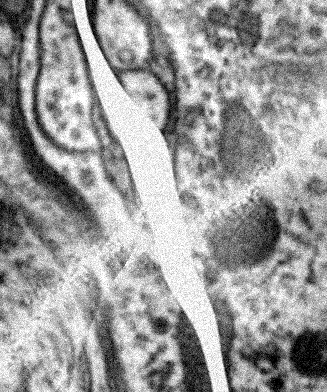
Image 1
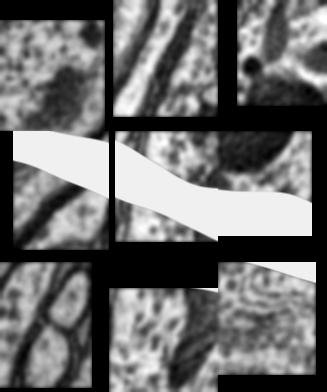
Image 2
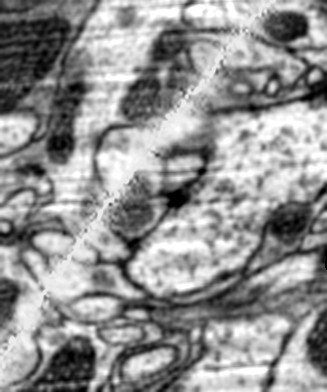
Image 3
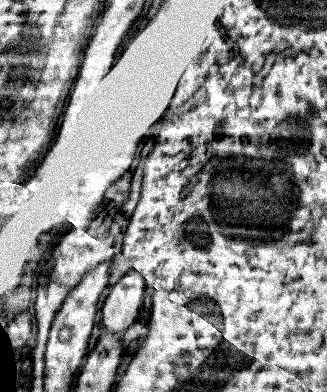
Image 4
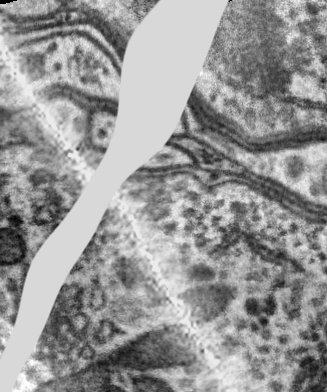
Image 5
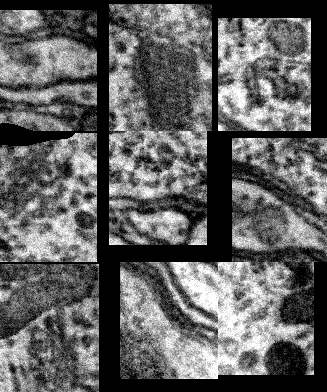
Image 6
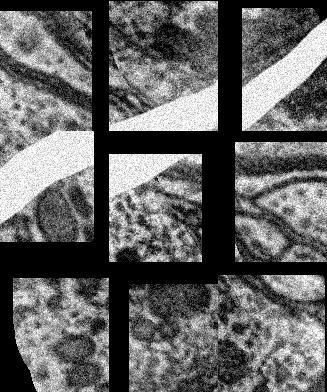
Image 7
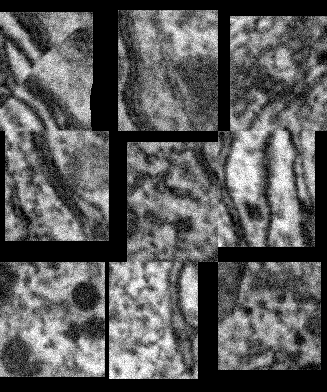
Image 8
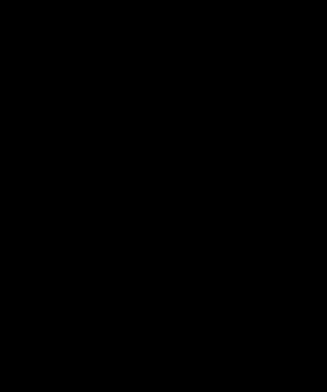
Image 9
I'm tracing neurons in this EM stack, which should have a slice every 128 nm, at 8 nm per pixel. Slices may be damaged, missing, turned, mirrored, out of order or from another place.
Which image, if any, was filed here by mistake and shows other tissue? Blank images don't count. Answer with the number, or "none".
3

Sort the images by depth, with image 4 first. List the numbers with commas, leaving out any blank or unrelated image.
4, 2, 1, 7, 5, 6, 8

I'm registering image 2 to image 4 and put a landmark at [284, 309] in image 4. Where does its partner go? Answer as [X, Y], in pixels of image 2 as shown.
[269, 289]

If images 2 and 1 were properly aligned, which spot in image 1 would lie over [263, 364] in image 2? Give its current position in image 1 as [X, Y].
[307, 32]

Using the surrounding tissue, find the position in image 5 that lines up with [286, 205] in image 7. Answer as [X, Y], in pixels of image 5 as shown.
[100, 82]

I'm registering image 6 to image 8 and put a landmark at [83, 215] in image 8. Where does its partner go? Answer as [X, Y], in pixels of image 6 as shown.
[317, 215]

